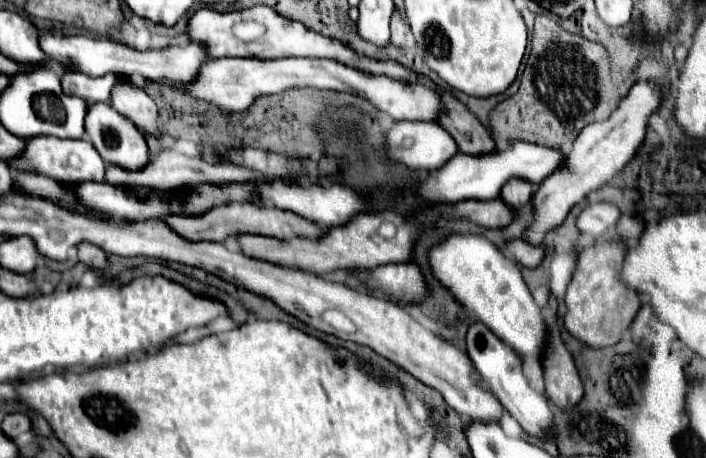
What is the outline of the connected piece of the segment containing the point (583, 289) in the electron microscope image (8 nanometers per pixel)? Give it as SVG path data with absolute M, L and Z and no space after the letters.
M596 242L594 246L588 246L578 254L576 272L568 284L564 298L564 328L588 348L600 350L616 344L628 330L640 308L640 296L628 286L620 284L616 278L624 260L624 252L626 248L616 242Z

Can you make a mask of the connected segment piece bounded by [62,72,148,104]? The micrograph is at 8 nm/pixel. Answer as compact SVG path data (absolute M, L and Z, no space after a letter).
M66 72L62 76L62 88L64 92L68 94L74 94L74 96L80 96L84 100L88 100L90 104L94 102L104 102L104 104L110 104L112 100L112 88L120 82L120 80L126 80L126 82L132 82L136 86L144 86L148 80L142 80L140 84L134 82L132 78L120 78L116 74L108 74L108 76L100 76L100 78L92 78L92 76L86 76L82 72Z

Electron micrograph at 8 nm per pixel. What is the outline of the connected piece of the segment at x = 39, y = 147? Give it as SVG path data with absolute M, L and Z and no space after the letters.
M36 136L30 138L26 150L20 158L10 162L12 168L36 168L36 172L44 172L54 180L64 184L78 186L82 182L104 182L104 160L88 140L60 140L56 136Z

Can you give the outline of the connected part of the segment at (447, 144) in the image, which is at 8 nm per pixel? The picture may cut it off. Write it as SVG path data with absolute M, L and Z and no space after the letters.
M394 122L394 126L386 132L388 156L396 162L406 164L418 172L434 172L452 156L458 154L458 146L452 136L440 124L422 124L422 122Z

